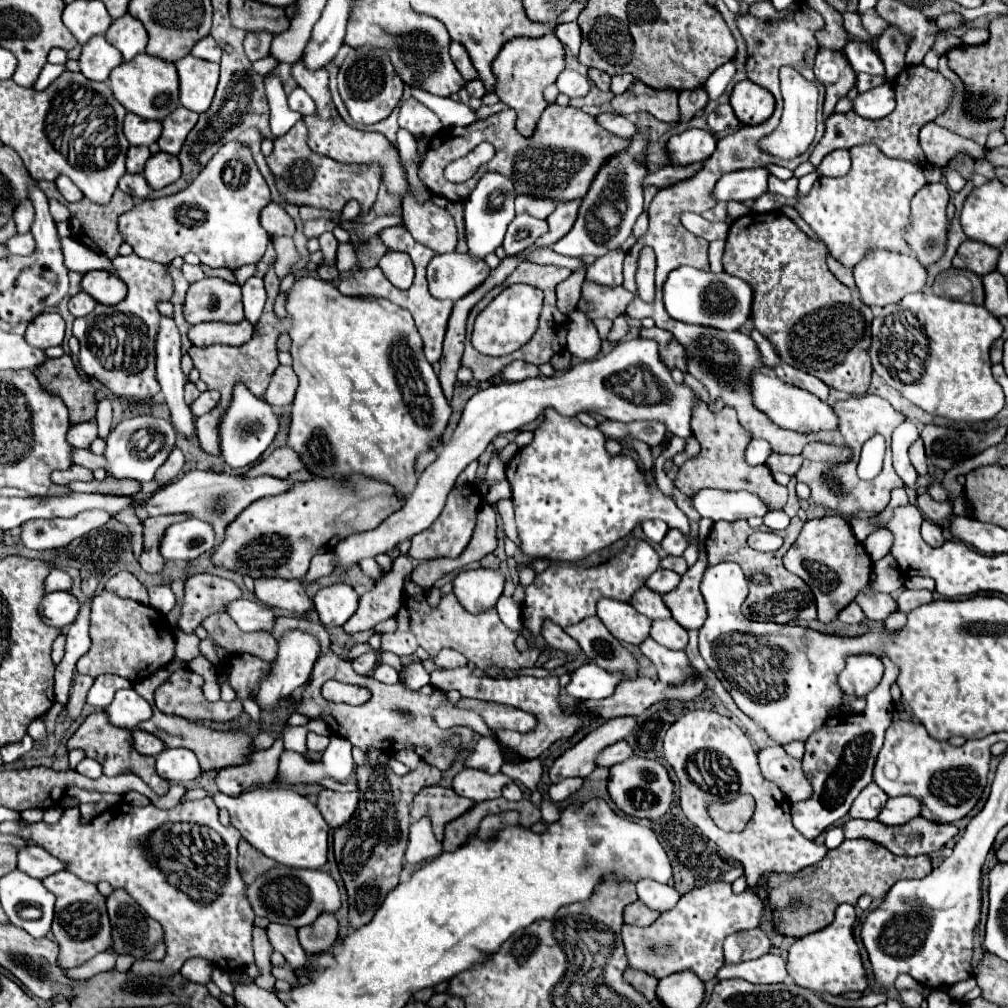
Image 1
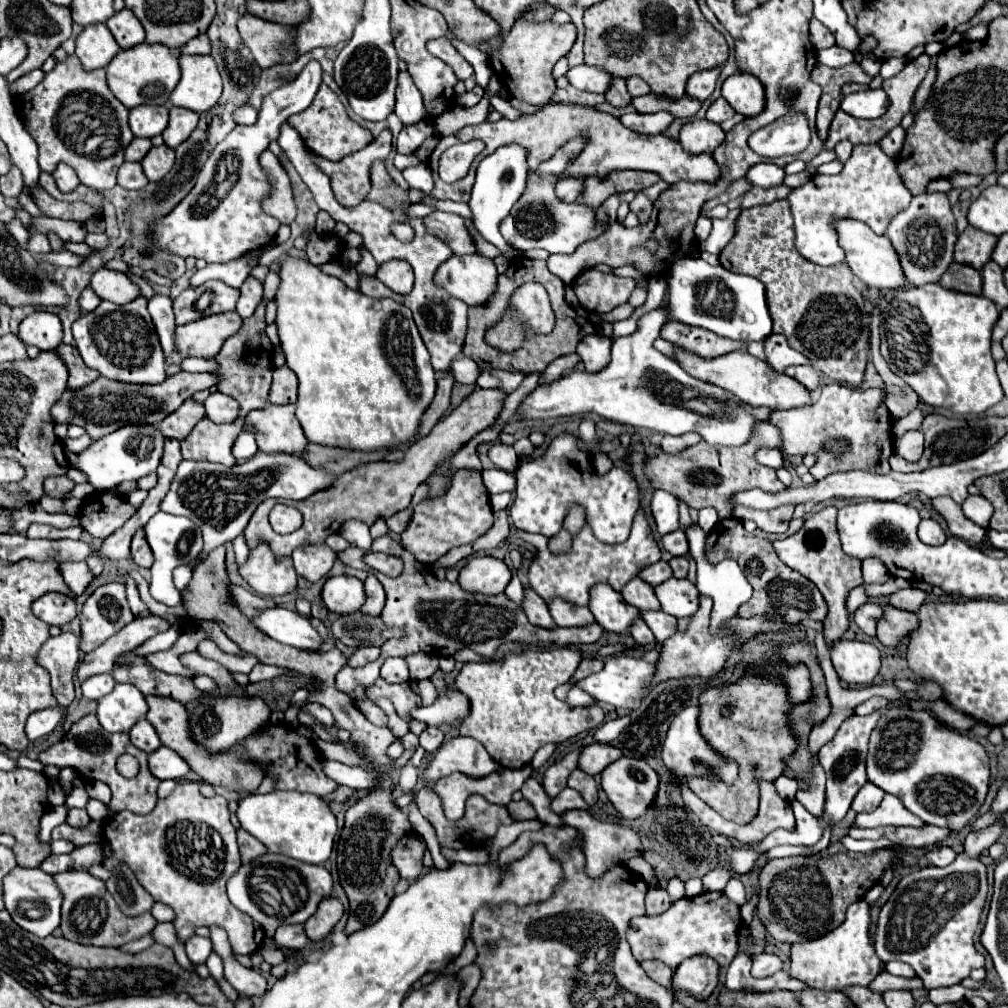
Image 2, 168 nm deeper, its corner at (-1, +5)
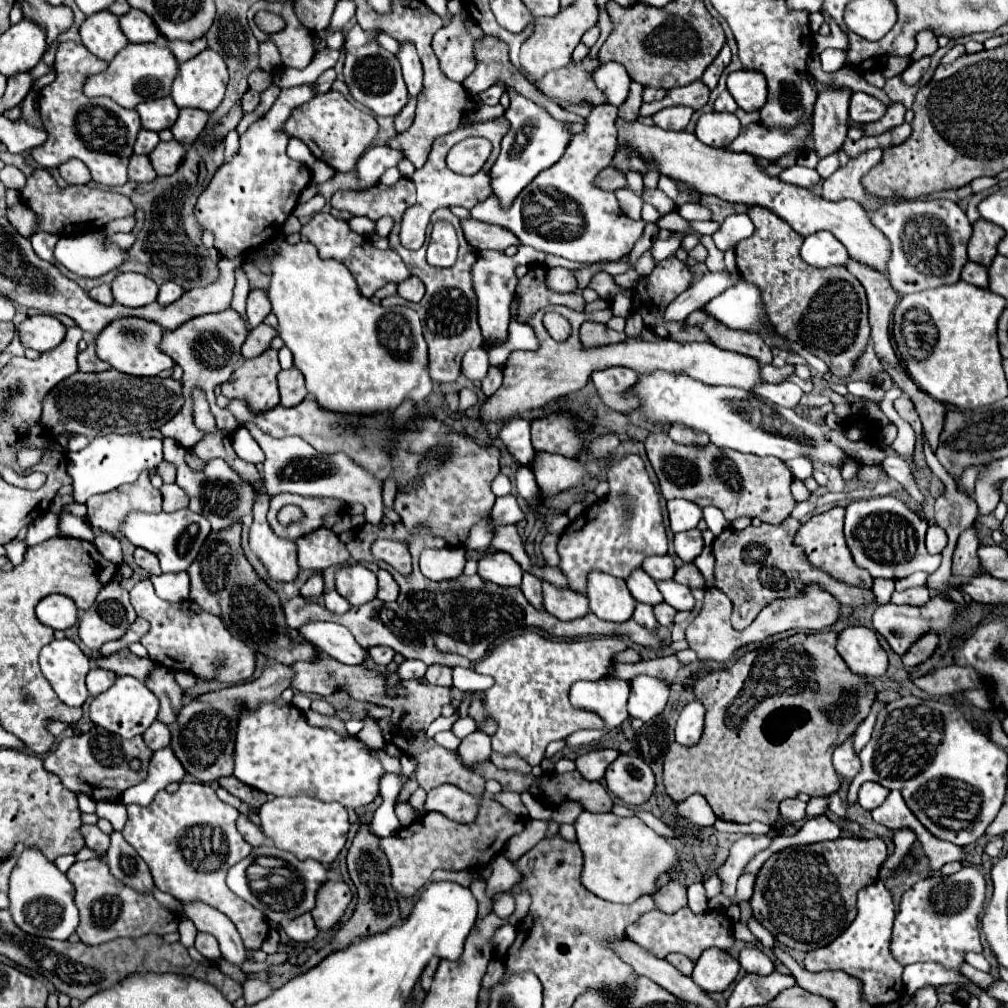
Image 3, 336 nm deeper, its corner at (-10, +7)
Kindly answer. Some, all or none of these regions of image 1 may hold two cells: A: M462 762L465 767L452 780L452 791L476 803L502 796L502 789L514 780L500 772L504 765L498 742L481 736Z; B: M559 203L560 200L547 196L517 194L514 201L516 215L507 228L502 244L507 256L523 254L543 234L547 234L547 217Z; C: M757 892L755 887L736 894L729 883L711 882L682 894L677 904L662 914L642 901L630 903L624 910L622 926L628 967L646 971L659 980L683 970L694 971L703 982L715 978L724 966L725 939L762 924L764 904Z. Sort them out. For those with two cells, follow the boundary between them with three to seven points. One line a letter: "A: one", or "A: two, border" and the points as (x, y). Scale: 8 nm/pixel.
A: two, border (465, 768), (479, 768), (488, 773), (499, 772)
B: two, border (516, 214), (528, 212), (546, 220)
C: two, border (661, 914), (648, 926), (624, 924)

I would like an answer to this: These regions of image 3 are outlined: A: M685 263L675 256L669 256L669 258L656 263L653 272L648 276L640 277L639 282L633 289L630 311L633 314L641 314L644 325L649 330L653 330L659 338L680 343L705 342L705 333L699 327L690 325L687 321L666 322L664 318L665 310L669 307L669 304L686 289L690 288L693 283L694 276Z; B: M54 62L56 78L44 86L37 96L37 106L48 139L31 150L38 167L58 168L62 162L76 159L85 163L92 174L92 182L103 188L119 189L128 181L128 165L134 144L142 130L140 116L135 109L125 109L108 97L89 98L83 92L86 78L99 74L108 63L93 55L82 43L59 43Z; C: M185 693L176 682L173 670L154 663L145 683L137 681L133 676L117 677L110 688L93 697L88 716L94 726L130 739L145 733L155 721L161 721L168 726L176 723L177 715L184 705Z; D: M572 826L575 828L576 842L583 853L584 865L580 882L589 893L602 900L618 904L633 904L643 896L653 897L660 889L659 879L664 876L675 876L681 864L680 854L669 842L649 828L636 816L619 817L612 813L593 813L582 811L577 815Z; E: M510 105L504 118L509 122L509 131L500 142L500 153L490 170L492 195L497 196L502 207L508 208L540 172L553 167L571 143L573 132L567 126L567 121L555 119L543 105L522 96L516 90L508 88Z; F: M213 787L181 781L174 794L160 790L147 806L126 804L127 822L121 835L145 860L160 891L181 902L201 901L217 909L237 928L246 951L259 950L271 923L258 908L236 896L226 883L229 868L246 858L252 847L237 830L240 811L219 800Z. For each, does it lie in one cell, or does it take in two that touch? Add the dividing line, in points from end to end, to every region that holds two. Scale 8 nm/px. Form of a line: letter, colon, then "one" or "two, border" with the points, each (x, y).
A: one
B: one
C: two, border (145, 683), (144, 685), (157, 698), (159, 703), (156, 712), (157, 720)
D: one
E: one
F: one

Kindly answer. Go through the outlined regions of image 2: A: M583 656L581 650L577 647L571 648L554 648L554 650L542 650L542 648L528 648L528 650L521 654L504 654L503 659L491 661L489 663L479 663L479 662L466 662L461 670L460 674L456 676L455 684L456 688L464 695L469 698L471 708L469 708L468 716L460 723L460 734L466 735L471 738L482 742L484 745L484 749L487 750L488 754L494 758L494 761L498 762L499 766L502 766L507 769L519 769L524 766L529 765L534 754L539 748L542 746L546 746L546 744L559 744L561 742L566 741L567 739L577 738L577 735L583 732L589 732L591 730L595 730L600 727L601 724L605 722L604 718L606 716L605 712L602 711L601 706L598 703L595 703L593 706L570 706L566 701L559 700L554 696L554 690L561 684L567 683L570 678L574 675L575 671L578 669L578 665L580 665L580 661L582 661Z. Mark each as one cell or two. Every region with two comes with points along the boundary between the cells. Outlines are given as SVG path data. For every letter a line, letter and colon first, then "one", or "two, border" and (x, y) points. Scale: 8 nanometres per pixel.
A: one

